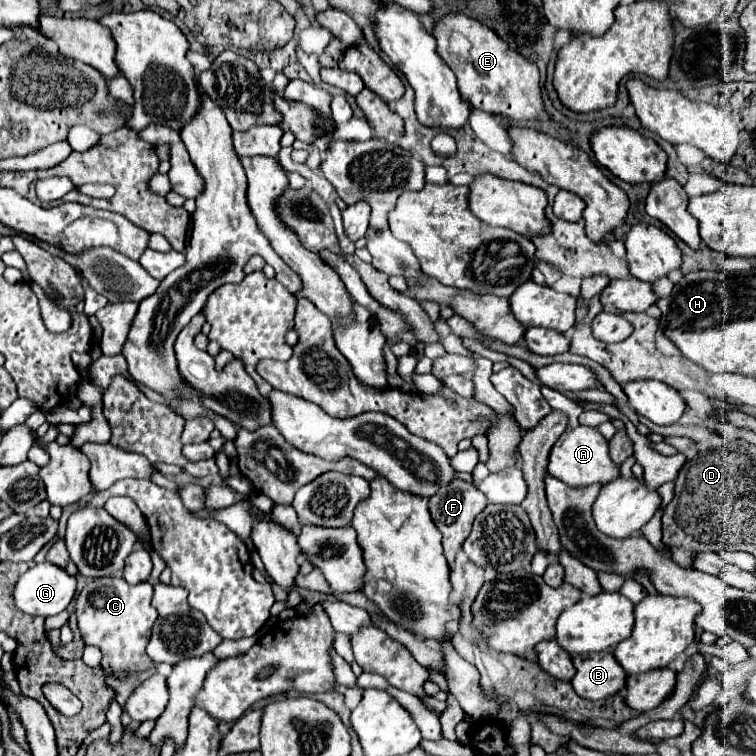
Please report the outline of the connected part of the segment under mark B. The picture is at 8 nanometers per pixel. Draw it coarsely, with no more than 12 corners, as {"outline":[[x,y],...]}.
{"outline":[[610,651],[574,655],[572,687],[606,699],[626,685]]}

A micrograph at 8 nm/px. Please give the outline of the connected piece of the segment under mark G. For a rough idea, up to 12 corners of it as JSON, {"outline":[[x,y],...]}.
{"outline":[[54,563],[30,567],[16,583],[16,607],[58,615],[76,577]]}

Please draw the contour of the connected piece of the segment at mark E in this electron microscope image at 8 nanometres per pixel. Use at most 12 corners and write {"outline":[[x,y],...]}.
{"outline":[[462,13],[436,21],[438,55],[470,107],[544,113],[538,67]]}

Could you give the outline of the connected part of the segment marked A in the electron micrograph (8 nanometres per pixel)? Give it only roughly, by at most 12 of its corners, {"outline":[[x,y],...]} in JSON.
{"outline":[[594,427],[564,433],[548,473],[570,487],[620,475]]}

